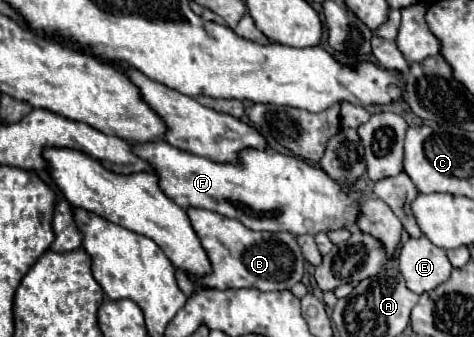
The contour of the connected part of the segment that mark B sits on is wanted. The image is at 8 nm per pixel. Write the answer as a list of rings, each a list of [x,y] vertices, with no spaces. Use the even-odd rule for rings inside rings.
[[[189,208],[189,220],[195,230],[195,234],[201,240],[203,250],[207,252],[207,258],[211,262],[211,274],[205,276],[193,276],[193,284],[201,284],[203,288],[217,288],[217,290],[227,290],[227,288],[257,288],[257,290],[289,290],[295,286],[303,272],[305,272],[305,260],[301,256],[299,244],[293,234],[289,232],[253,232],[245,228],[239,220],[225,218],[217,212],[211,210],[201,210],[201,208]]]

